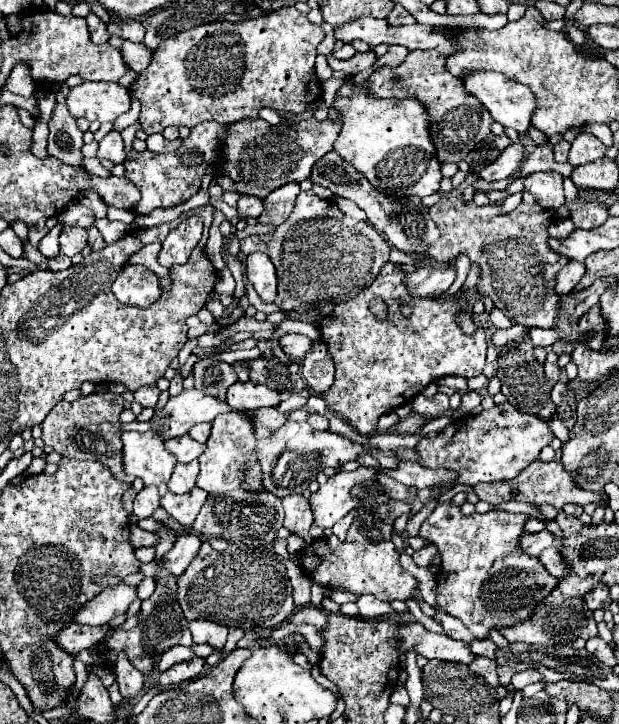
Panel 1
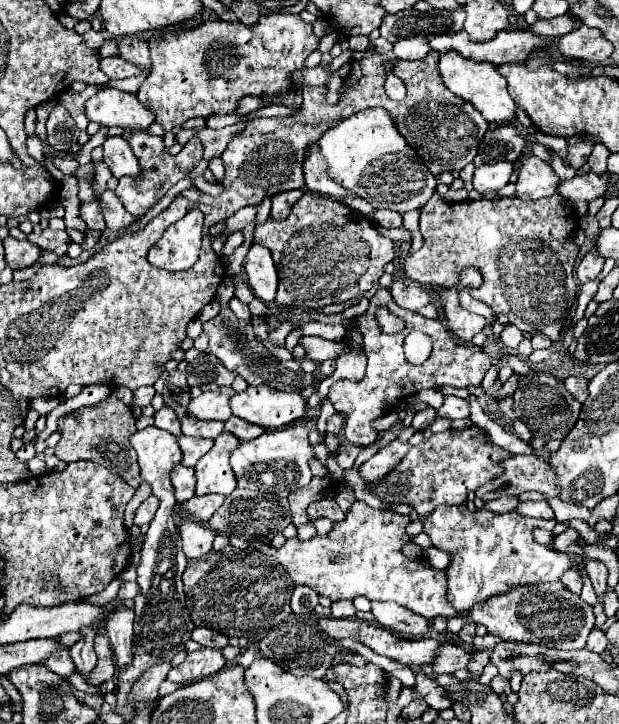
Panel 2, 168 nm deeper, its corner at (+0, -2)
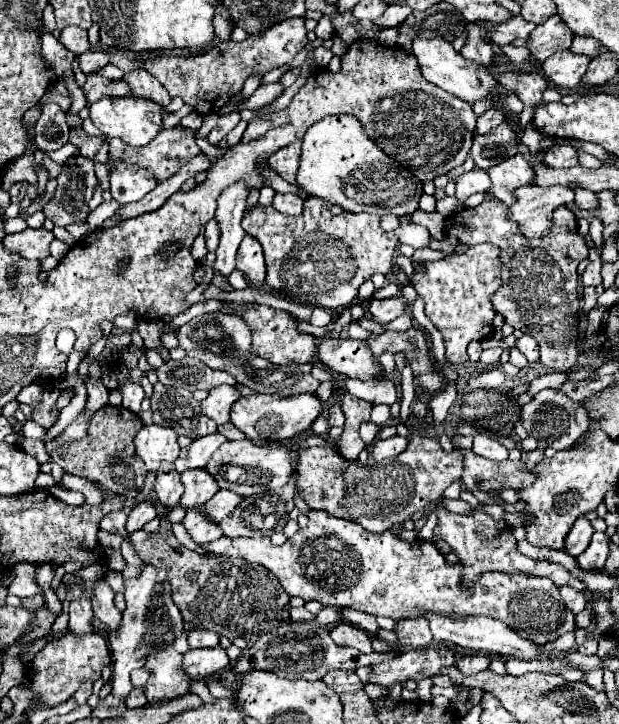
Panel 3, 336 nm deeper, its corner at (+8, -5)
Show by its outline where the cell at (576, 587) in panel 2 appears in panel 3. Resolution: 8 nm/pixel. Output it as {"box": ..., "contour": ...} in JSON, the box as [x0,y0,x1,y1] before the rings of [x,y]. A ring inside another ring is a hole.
{"box":[561,588,585,616],"contour":[[[561,588],[561,598],[565,602],[565,606],[577,616],[581,610],[585,610],[585,596],[581,592],[577,592],[575,588]]]}

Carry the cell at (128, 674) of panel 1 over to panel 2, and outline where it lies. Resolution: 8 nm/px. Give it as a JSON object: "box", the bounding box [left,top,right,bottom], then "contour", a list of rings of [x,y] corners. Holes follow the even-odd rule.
{"box":[105,609,133,669],"contour":[[[115,609],[105,619],[105,631],[113,647],[117,669],[125,669],[133,661],[133,611],[131,609]]]}

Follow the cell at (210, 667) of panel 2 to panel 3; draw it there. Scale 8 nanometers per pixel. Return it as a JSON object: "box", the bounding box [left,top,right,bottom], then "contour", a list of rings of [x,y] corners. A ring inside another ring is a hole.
{"box":[183,646,229,678],"contour":[[[221,646],[203,648],[203,650],[189,650],[183,656],[183,668],[189,672],[191,678],[199,676],[213,676],[229,666],[229,656]]]}

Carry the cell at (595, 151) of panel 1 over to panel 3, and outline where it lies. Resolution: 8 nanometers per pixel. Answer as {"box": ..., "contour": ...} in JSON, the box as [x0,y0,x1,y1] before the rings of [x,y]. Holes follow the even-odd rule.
{"box":[543,144,577,168],"contour":[[[553,144],[545,152],[543,162],[551,168],[573,168],[577,166],[577,150],[569,144]]]}

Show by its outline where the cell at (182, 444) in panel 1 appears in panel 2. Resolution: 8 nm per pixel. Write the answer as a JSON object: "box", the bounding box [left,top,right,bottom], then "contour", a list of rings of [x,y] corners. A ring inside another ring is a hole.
{"box":[177,435,213,467],"contour":[[[187,435],[177,437],[177,443],[179,443],[181,453],[183,453],[181,465],[185,465],[185,467],[193,467],[193,465],[195,465],[211,447],[213,447],[213,441],[211,441],[211,439],[187,437]]]}

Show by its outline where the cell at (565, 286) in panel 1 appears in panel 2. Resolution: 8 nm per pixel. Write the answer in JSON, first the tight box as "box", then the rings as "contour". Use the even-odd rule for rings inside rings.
{"box":[575,251,603,285],"contour":[[[589,251],[589,253],[577,263],[577,269],[575,269],[575,275],[577,275],[577,279],[579,279],[579,285],[595,279],[601,269],[603,269],[603,257],[597,257],[597,253]]]}

